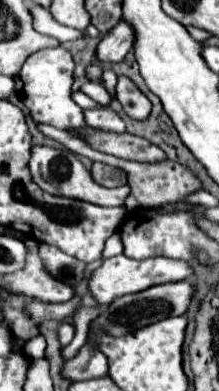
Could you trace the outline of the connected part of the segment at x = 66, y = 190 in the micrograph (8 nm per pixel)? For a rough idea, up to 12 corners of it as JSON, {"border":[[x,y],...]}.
{"border":[[32,146],[34,182],[58,196],[124,206],[68,148]]}

